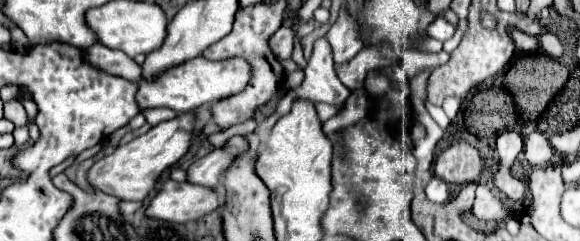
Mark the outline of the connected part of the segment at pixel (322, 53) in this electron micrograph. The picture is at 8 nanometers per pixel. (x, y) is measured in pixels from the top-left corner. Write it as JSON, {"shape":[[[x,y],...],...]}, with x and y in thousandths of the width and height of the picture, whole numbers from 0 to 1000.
{"shape":[[[562,149],[548,158],[541,174],[538,199],[538,232],[531,249],[531,274],[524,282],[524,340],[500,373],[479,440],[479,465],[455,498],[445,519],[445,548],[464,548],[472,515],[483,490],[483,473],[493,473],[500,456],[503,415],[514,390],[531,390],[531,407],[545,415],[545,423],[566,423],[566,432],[579,432],[579,440],[593,440],[597,407],[603,398],[603,373],[583,332],[579,299],[576,299],[576,241],[572,241],[572,191],[566,191]]]}

